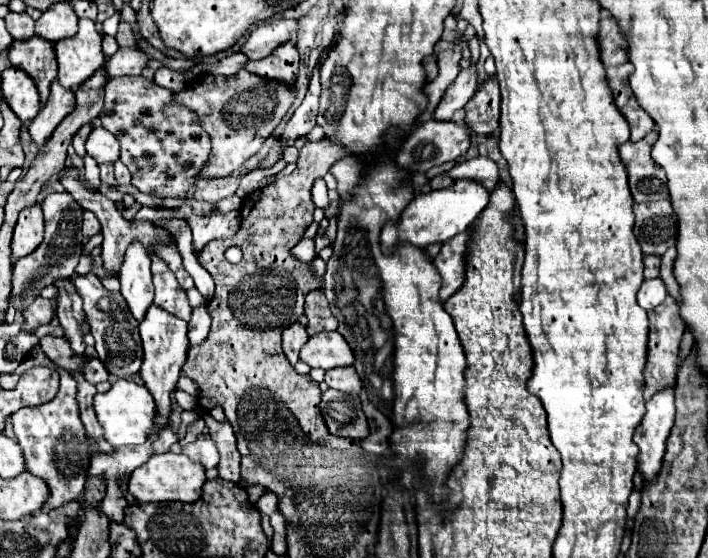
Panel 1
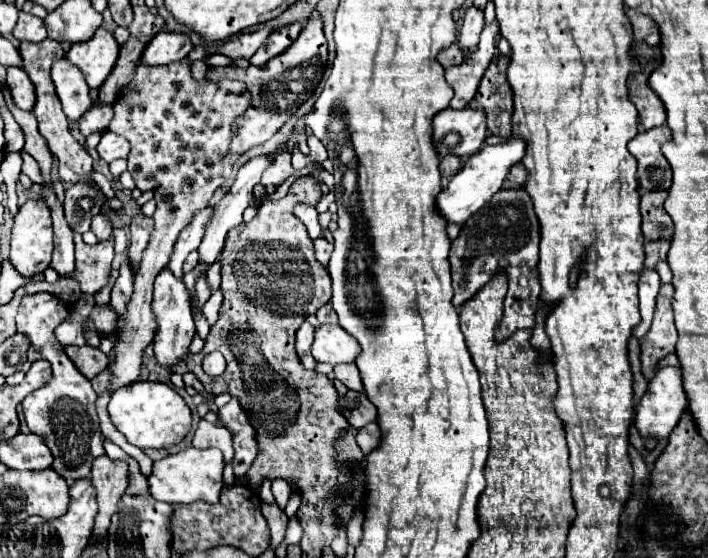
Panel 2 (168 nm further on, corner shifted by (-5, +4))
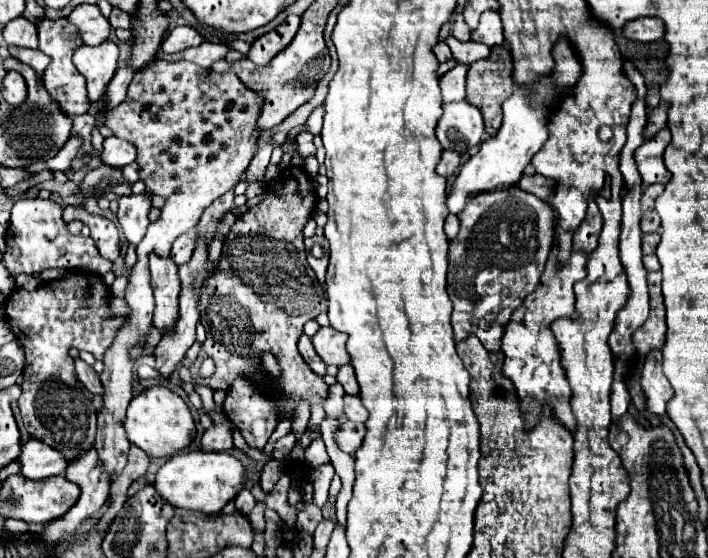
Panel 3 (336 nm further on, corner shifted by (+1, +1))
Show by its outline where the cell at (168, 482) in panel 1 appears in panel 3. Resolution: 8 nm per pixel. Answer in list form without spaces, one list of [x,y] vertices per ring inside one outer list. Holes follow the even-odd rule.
[[[190,451],[190,453],[178,453],[170,457],[160,467],[154,487],[162,495],[162,499],[174,507],[214,515],[214,513],[220,513],[228,501],[236,499],[236,495],[244,489],[246,481],[248,481],[246,469],[242,461],[236,459],[234,455]]]

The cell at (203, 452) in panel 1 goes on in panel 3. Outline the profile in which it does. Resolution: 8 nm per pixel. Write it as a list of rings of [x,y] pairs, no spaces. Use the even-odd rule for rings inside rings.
[[[214,425],[206,429],[202,437],[202,449],[204,451],[230,451],[234,449],[234,439],[232,439],[232,427],[230,425]]]

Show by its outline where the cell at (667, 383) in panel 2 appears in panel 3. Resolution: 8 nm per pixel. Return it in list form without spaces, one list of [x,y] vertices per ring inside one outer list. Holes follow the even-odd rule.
[[[652,349],[644,359],[642,369],[642,389],[646,393],[646,405],[650,413],[662,417],[666,413],[666,403],[674,395],[672,385],[662,373],[662,353],[660,349]]]

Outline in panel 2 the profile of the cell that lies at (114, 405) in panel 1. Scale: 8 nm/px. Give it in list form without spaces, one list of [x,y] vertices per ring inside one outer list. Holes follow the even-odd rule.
[[[138,380],[134,386],[122,386],[122,390],[116,390],[108,402],[108,414],[112,424],[126,436],[126,440],[142,450],[170,448],[186,436],[192,424],[192,412],[182,396],[168,384],[150,380]]]

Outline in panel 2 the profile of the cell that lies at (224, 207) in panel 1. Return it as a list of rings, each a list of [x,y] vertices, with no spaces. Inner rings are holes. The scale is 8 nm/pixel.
[[[206,206],[204,210],[198,210],[198,214],[194,214],[194,218],[190,220],[190,224],[178,234],[178,240],[174,242],[174,250],[170,256],[170,262],[166,264],[166,268],[178,278],[184,278],[182,272],[182,264],[186,260],[186,256],[196,250],[202,242],[202,230],[206,230],[206,222],[210,222],[210,214],[214,214],[212,206]]]

